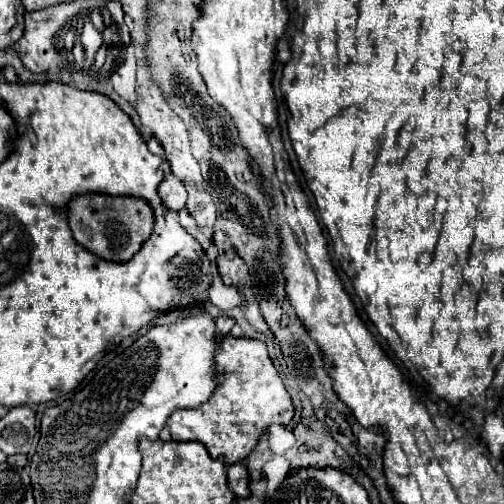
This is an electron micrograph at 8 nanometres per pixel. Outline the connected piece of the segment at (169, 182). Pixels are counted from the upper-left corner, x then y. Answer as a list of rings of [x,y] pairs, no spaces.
[[[167,173],[165,179],[161,181],[159,197],[161,197],[163,205],[171,211],[181,211],[185,207],[185,201],[187,201],[185,187],[177,177],[173,177],[173,173]]]

